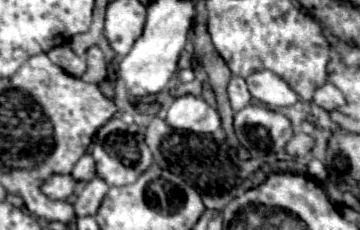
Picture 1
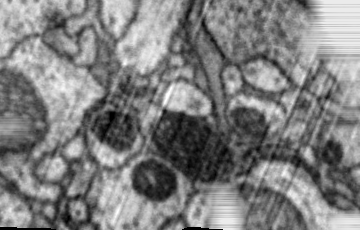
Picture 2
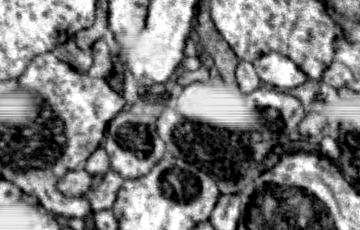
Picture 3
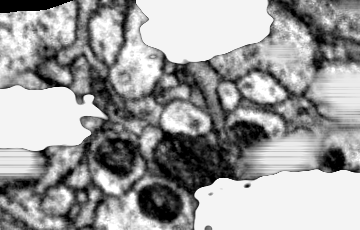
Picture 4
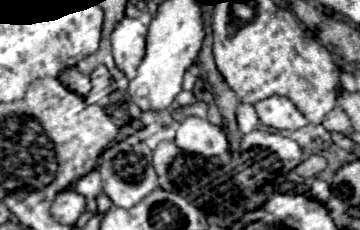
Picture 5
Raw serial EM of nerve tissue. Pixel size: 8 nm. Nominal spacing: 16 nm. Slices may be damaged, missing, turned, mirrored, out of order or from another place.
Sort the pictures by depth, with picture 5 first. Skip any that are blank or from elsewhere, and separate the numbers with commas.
5, 4, 2, 3, 1

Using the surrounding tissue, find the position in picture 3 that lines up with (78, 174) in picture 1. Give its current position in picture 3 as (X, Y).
(92, 169)

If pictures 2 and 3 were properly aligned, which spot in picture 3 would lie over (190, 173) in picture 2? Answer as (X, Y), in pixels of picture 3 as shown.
(214, 175)

